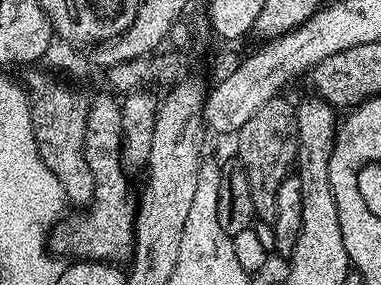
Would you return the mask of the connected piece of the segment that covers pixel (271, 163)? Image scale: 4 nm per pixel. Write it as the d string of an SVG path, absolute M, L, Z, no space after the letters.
M286 97L268 101L253 117L248 117L245 125L236 133L240 166L248 177L248 189L252 193L255 216L261 222L273 223L276 217L276 191L280 181L295 170L298 161L298 112L295 104Z

